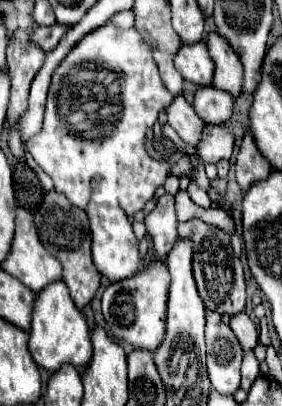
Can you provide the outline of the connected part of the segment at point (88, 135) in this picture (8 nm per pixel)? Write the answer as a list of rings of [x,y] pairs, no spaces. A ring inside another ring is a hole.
[[[108,21],[106,25],[86,35],[58,65],[46,101],[46,125],[38,135],[26,141],[26,151],[50,175],[54,189],[62,191],[70,203],[80,209],[86,209],[90,201],[90,182],[96,173],[100,173],[104,179],[120,179],[120,188],[132,189],[132,202],[124,205],[124,211],[128,215],[134,215],[136,211],[144,209],[144,205],[154,197],[156,189],[164,185],[166,177],[172,173],[172,163],[168,159],[152,157],[144,147],[146,131],[152,129],[158,121],[158,115],[168,109],[172,97],[174,95],[164,87],[160,79],[158,67],[152,59],[152,47],[142,39],[136,27],[118,29],[112,21]],[[106,47],[118,47],[118,69],[114,65],[116,61],[110,57],[110,49]]]

